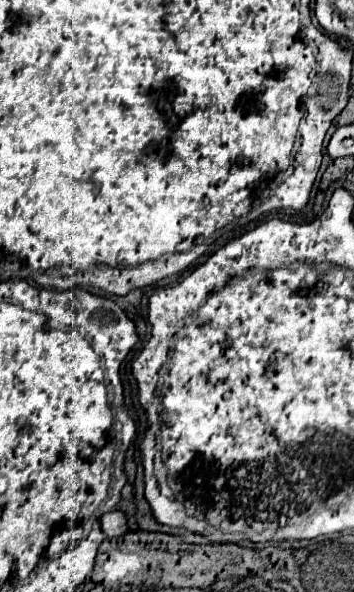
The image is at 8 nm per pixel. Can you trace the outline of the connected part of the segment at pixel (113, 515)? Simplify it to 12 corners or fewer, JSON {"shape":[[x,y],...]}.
{"shape":[[110,511],[100,519],[106,537],[128,533],[122,511]]}

